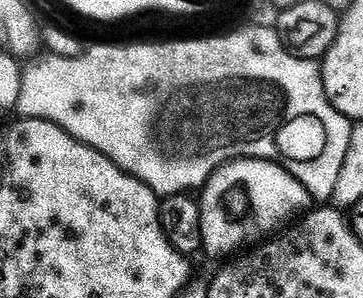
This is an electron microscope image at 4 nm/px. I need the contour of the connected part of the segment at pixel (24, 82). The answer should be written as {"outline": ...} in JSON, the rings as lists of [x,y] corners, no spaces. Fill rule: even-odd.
{"outline":[[[272,27],[261,28],[256,32],[246,32],[245,35],[235,36],[230,40],[215,40],[206,44],[178,44],[177,47],[122,49],[107,47],[104,49],[103,45],[98,43],[85,50],[81,57],[65,58],[50,55],[48,59],[38,59],[36,61],[38,64],[34,68],[26,67],[22,71],[16,111],[30,120],[50,120],[53,124],[57,124],[64,132],[70,132],[76,140],[102,152],[108,160],[118,164],[123,171],[130,172],[136,180],[141,180],[150,190],[156,192],[158,197],[192,193],[202,187],[214,169],[228,164],[230,160],[242,158],[271,160],[280,168],[286,168],[308,190],[314,201],[325,202],[333,195],[333,188],[339,176],[343,158],[347,154],[347,146],[327,148],[327,140],[323,136],[321,96],[325,93],[325,87],[321,81],[321,64],[315,60],[304,60],[293,55],[281,43],[281,37]]]}

